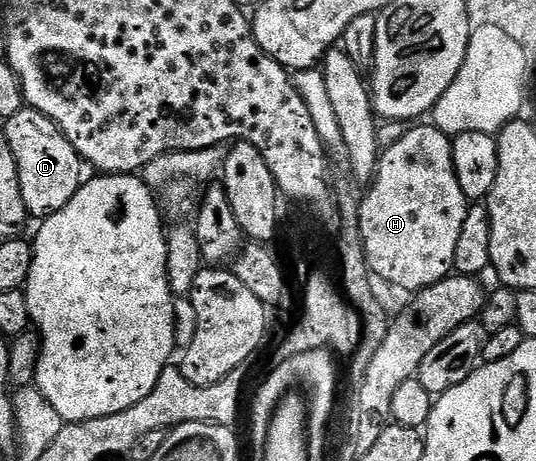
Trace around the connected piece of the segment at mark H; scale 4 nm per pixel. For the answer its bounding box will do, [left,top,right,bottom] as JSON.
[359,124,468,292]

